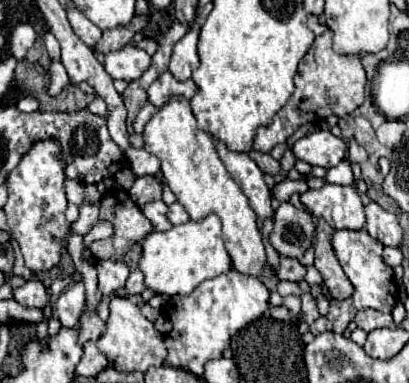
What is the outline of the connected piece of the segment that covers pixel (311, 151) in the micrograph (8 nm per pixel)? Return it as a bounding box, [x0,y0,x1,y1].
[292,130,346,168]

